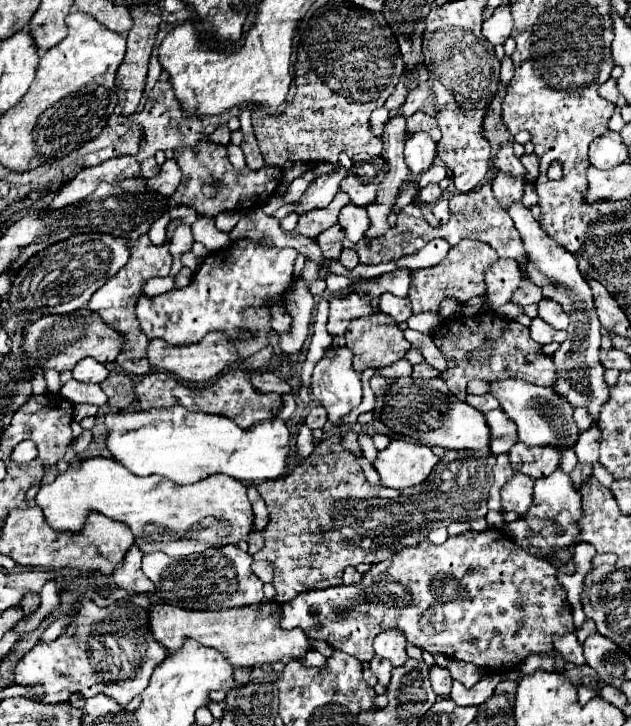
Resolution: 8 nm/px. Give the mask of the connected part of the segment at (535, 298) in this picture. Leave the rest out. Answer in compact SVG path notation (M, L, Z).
M523 280L521 288L519 288L519 294L513 294L511 302L519 304L519 306L529 306L529 304L537 304L541 298L543 298L543 292L539 290L539 286L535 286L529 280Z

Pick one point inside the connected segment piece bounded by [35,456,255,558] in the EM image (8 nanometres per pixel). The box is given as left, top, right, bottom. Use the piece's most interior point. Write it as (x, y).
(164, 517)

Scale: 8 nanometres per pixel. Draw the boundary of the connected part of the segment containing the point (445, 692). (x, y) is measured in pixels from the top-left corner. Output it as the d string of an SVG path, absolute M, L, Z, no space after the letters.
M433 666L429 678L431 678L431 684L433 684L433 692L435 692L437 696L449 696L451 684L453 684L453 678L451 678L449 670L439 668L439 666Z

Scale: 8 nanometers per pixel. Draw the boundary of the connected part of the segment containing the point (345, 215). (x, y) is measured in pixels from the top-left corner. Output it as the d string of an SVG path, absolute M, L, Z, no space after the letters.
M347 204L339 214L339 226L345 230L345 236L353 244L357 244L365 236L365 230L369 226L369 216L367 216L365 208L355 206L355 204Z

